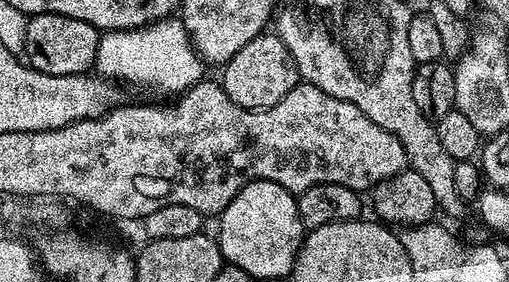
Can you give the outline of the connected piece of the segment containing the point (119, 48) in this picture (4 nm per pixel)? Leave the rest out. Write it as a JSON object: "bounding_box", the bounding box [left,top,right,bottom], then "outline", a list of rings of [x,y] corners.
{"bounding_box":[95,17,206,93],"outline":[[[169,17],[129,31],[103,32],[95,70],[117,84],[133,83],[136,87],[153,87],[156,91],[183,93],[205,78],[206,64],[193,49],[183,23],[179,18]]]}

